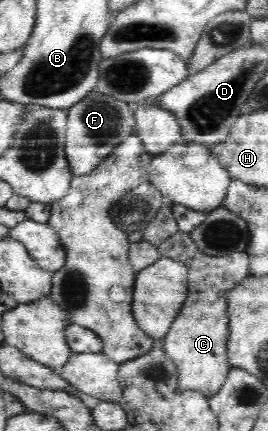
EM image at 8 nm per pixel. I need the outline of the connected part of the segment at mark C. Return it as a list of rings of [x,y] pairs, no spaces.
[[[178,230],[157,247],[162,256],[181,261],[188,268],[188,293],[180,313],[172,321],[169,331],[160,340],[165,356],[177,369],[176,390],[196,391],[208,398],[218,393],[232,369],[227,356],[226,338],[229,336],[229,317],[226,315],[227,295],[249,275],[249,255],[234,252],[209,256],[197,248],[189,233]]]

